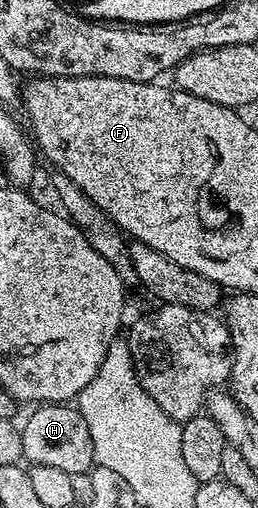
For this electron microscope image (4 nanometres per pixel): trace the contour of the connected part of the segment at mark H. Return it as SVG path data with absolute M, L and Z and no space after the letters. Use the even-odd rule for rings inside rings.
M49 402L39 404L21 426L21 448L23 458L31 466L58 468L61 472L85 474L92 469L95 462L93 452L93 436L89 436L89 424L85 424L85 416L78 405Z

